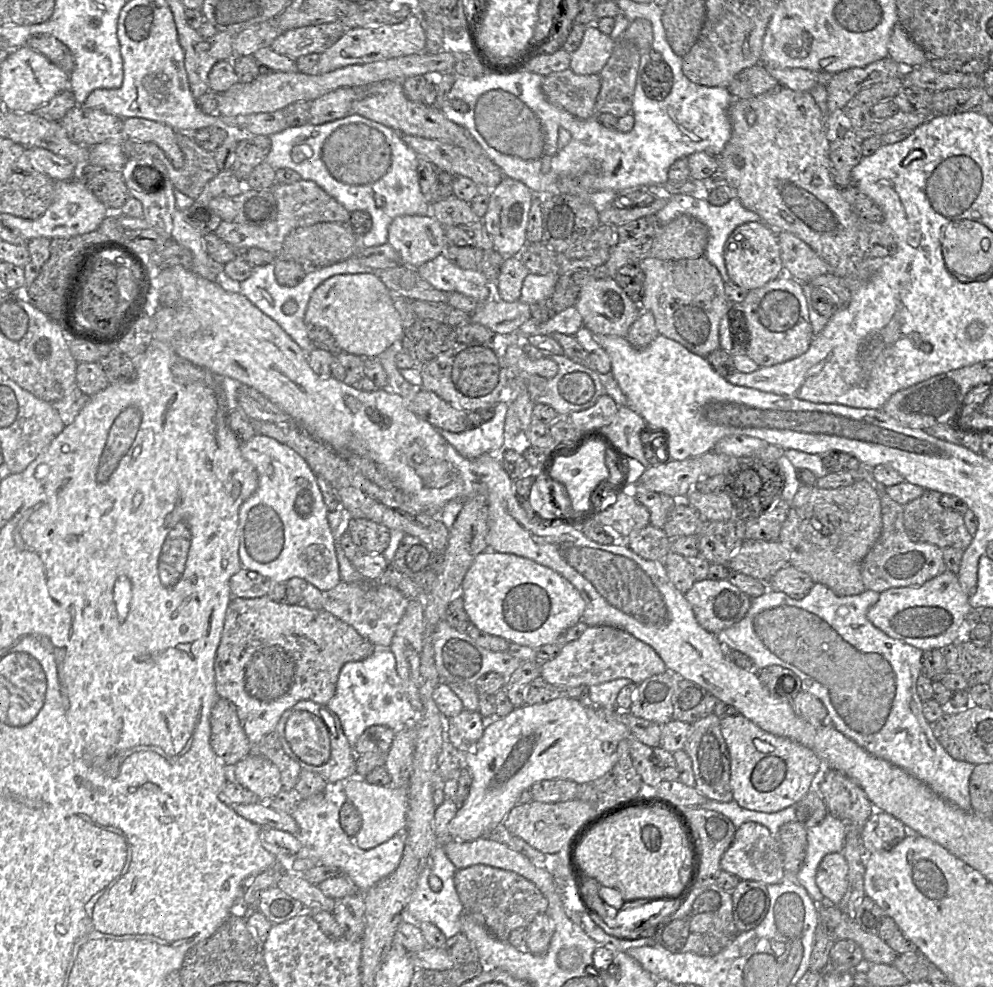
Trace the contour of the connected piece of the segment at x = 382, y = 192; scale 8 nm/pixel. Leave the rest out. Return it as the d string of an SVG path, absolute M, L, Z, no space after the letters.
M350 113L343 118L320 125L306 123L298 127L287 127L269 137L271 149L265 161L275 170L281 168L294 170L303 180L315 182L349 212L361 210L371 216L371 229L364 236L358 237L361 247L386 244L389 225L398 216L430 214L431 203L424 197L418 181L419 156L404 142L402 135L390 127Z

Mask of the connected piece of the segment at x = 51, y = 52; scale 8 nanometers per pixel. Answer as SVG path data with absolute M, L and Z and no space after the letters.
M34 35L25 46L40 52L68 74L71 74L75 67L75 59L70 49L53 35Z

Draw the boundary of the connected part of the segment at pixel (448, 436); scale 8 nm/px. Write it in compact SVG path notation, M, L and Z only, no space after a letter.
M506 400L495 405L495 414L479 427L460 433L438 430L441 435L464 457L477 458L485 453L498 453L505 443L505 418L508 410Z

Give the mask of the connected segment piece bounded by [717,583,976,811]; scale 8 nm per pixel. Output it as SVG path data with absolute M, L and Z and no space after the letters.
M815 583L810 592L800 600L793 599L783 592L767 589L763 595L752 599L751 606L742 620L719 632L717 634L717 638L724 648L735 649L746 654L752 660L754 664L754 670L757 672L770 665L778 665L793 671L801 679L801 691L808 692L815 696L826 707L828 712L828 720L825 723L831 724L839 732L854 741L868 753L904 769L928 785L942 798L946 799L962 810L969 811L971 810L969 780L976 765L952 758L934 736L932 725L925 719L923 715L923 701L917 694L916 689L917 679L919 675L922 674L923 650L902 640L888 636L869 621L867 618L867 612L869 608L878 601L879 596L879 592L867 589L858 595L839 596L821 583Z

